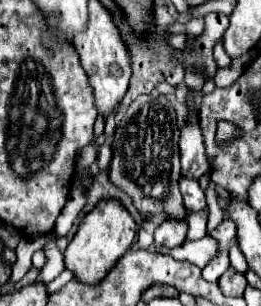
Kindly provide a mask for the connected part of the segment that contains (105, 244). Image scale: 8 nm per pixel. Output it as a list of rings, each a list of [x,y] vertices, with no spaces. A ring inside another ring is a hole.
[[[103,198],[97,206],[81,220],[73,240],[65,250],[65,266],[75,274],[77,280],[93,284],[99,282],[107,270],[113,268],[119,256],[123,256],[137,236],[137,224],[125,206],[115,198]]]

